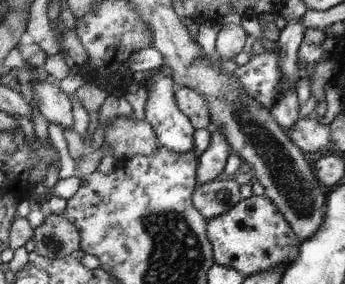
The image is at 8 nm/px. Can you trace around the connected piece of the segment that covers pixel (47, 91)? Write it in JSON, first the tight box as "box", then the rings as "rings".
{"box":[33,79,72,131],"rings":[[[48,79],[33,82],[33,99],[38,99],[38,107],[50,124],[60,126],[63,131],[72,129],[72,101],[58,87],[58,83]]]}

